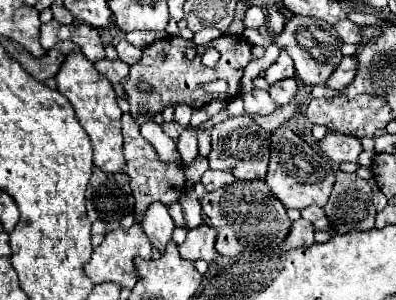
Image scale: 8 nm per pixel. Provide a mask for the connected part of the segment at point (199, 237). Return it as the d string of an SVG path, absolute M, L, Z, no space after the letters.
M197 226L187 232L185 242L179 246L179 254L185 260L205 260L205 262L215 262L217 260L217 250L215 250L215 236L211 226Z

